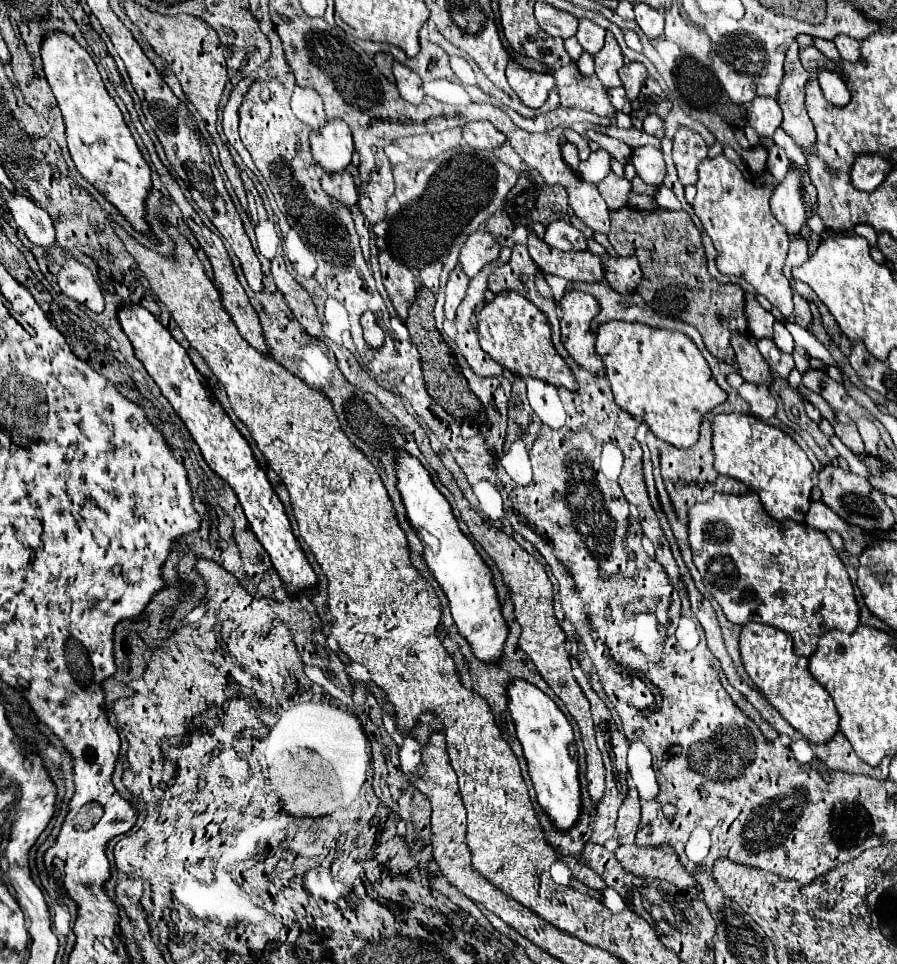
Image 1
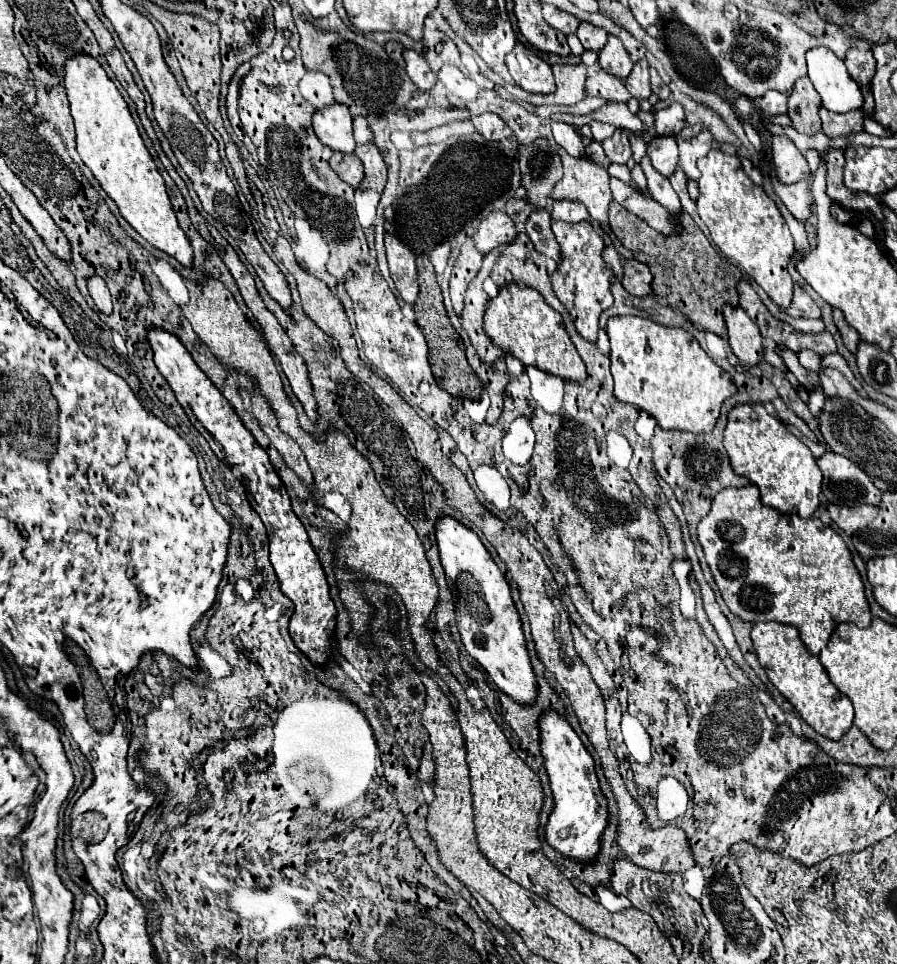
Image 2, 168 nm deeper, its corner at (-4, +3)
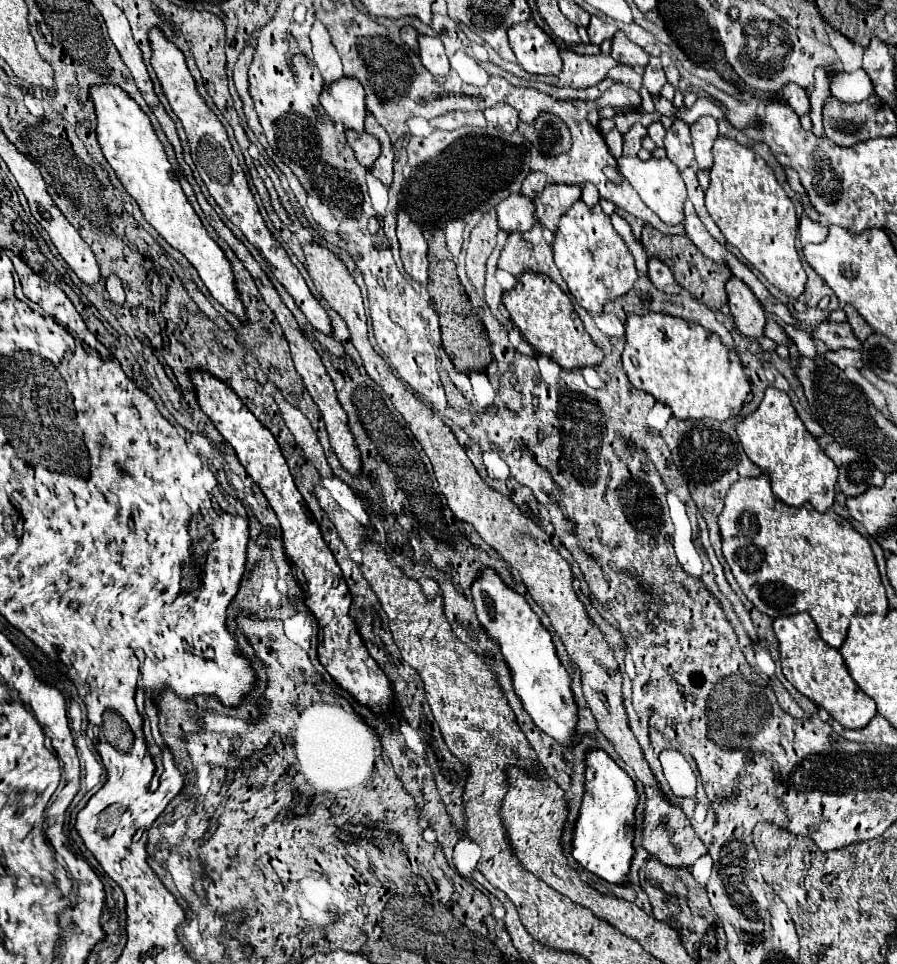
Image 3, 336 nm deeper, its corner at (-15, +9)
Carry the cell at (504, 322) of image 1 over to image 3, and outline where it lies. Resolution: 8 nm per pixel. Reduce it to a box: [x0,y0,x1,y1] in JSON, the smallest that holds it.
[503,273,603,369]

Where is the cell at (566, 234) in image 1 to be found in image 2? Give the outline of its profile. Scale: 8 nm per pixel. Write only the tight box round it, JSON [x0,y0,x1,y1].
[552,221,614,343]

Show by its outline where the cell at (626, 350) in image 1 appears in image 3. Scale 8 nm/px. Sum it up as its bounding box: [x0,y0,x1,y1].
[623,313,753,419]

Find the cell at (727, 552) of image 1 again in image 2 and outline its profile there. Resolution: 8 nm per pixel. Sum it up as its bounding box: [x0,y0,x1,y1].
[698,485,872,655]

